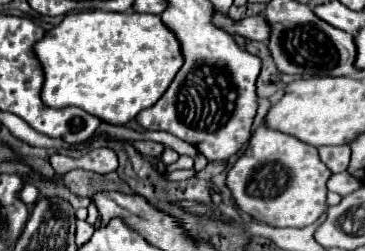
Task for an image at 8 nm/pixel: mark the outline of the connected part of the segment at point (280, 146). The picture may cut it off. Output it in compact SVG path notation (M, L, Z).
M260 126L244 154L230 168L226 186L232 192L236 208L252 220L268 226L304 228L314 224L326 210L326 182L332 172L318 158L318 150L282 132Z

